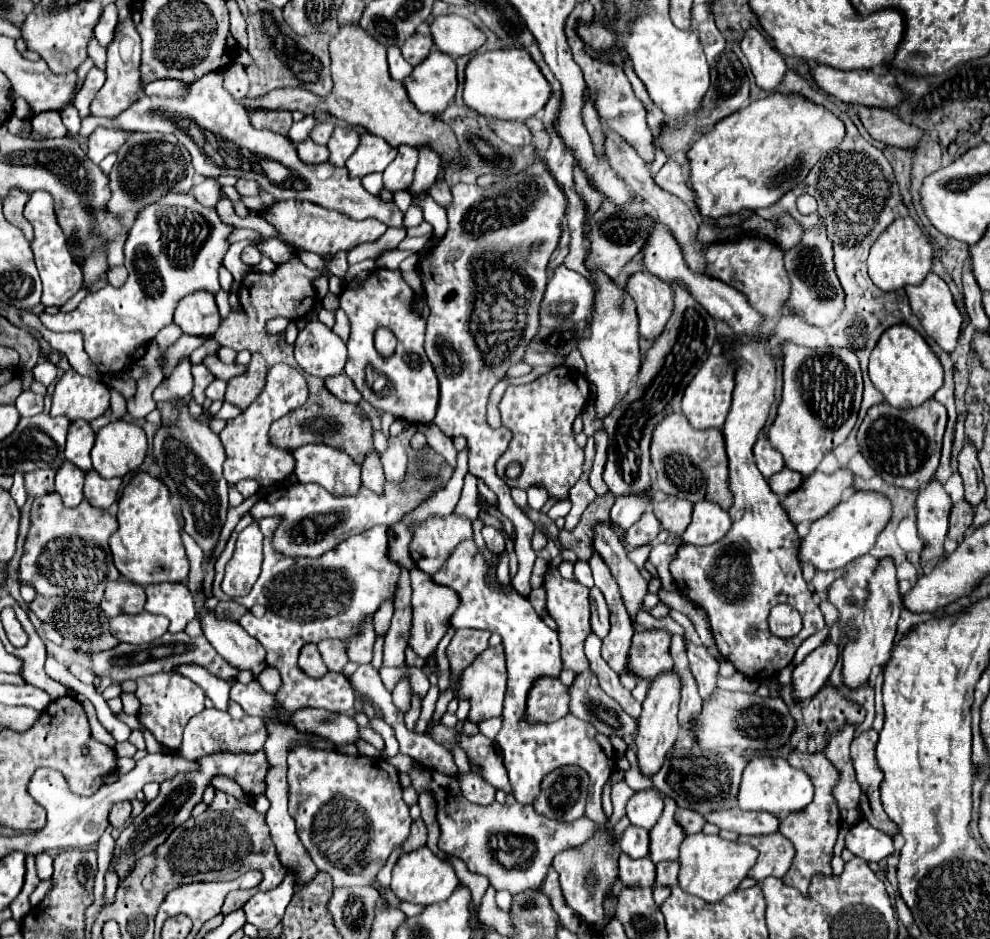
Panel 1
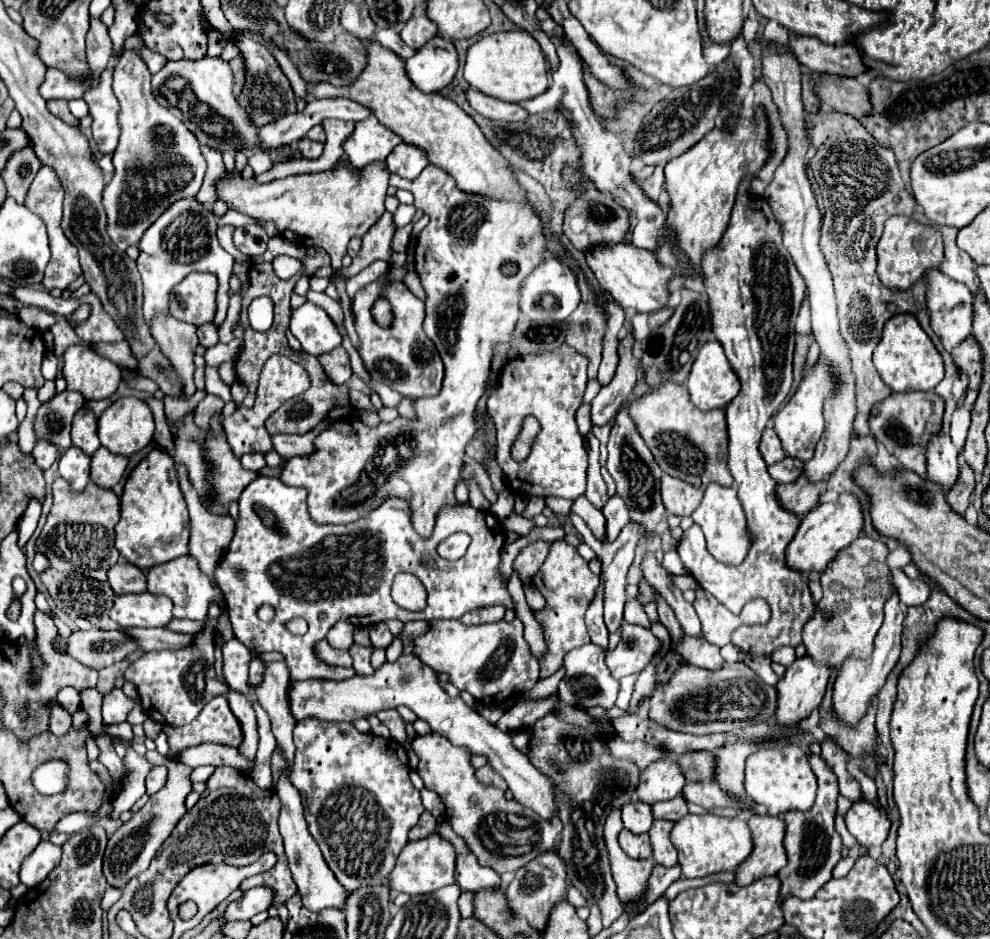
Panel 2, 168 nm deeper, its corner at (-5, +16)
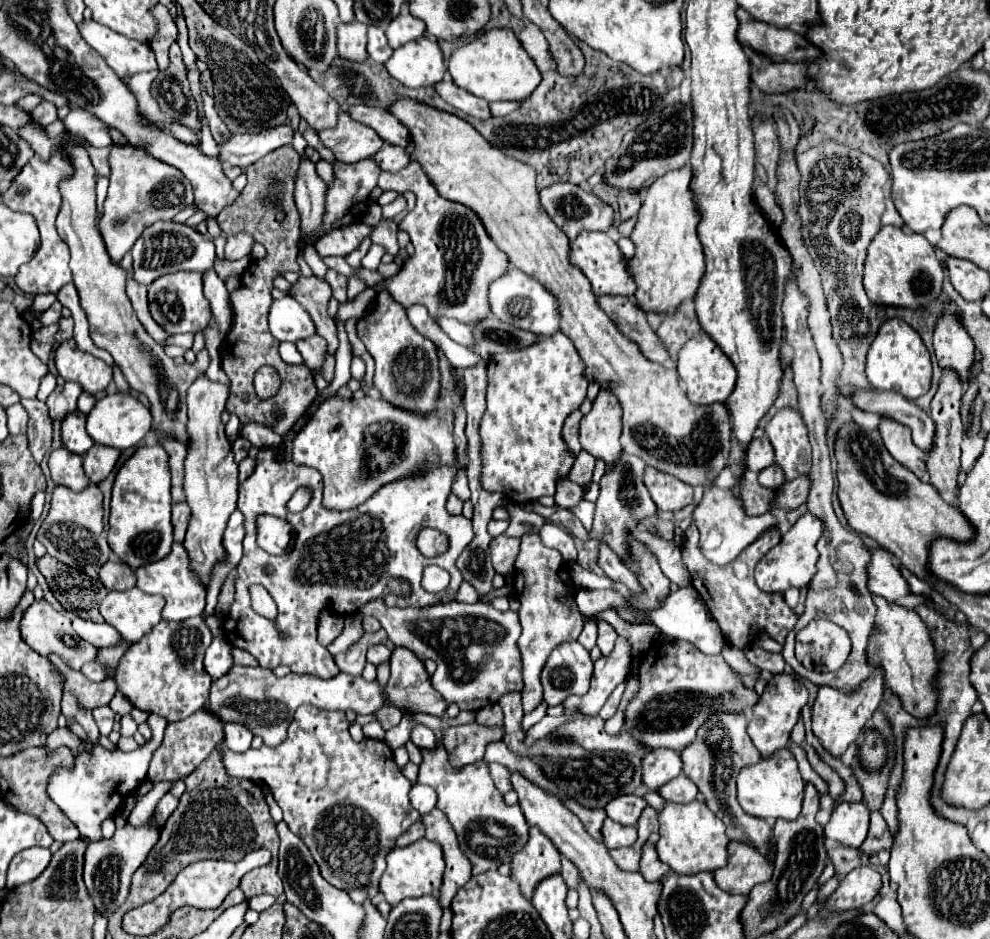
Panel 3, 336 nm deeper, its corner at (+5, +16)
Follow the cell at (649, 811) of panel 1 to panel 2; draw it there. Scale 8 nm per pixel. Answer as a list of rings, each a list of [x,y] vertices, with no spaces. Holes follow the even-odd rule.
[[[666,756],[666,758],[652,762],[640,774],[636,794],[638,794],[638,800],[654,806],[656,802],[672,800],[674,796],[678,796],[682,792],[684,784],[686,782],[684,782],[680,768],[676,768],[676,760]]]

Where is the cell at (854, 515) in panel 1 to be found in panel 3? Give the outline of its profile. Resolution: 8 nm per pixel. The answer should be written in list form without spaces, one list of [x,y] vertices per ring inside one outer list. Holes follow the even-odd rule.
[[[808,512],[800,516],[798,522],[786,534],[782,534],[782,540],[774,548],[770,548],[770,552],[756,564],[754,576],[756,576],[758,588],[768,594],[774,594],[774,592],[784,594],[788,588],[808,586],[816,572],[816,562],[818,562],[816,542],[820,536],[822,536],[822,522],[810,516]]]

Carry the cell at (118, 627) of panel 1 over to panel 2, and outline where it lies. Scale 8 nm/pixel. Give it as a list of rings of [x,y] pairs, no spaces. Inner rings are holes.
[[[150,592],[122,594],[116,596],[110,618],[122,629],[168,626],[172,620],[172,602],[166,596],[152,596]]]

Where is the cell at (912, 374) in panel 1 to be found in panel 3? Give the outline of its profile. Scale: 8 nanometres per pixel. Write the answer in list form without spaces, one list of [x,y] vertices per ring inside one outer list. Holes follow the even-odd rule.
[[[900,318],[886,320],[880,326],[880,330],[868,350],[866,376],[868,376],[868,382],[872,384],[872,388],[902,392],[902,396],[906,396],[910,400],[916,400],[922,394],[926,394],[930,390],[932,364],[930,364],[930,352],[924,346],[920,334],[914,332],[914,328],[910,328],[910,324],[906,324]]]

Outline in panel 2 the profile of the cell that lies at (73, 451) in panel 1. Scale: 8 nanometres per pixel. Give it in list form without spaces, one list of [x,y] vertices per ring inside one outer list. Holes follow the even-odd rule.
[[[88,406],[80,408],[72,420],[72,444],[88,456],[92,456],[100,448],[98,420]]]

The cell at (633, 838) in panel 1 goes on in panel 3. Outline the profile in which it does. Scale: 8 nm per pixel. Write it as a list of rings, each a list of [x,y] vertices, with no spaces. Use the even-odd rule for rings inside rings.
[[[626,794],[626,796],[618,796],[618,798],[610,800],[604,810],[614,822],[624,824],[624,826],[634,826],[638,822],[644,806],[646,806],[644,798],[640,798],[636,794]]]

